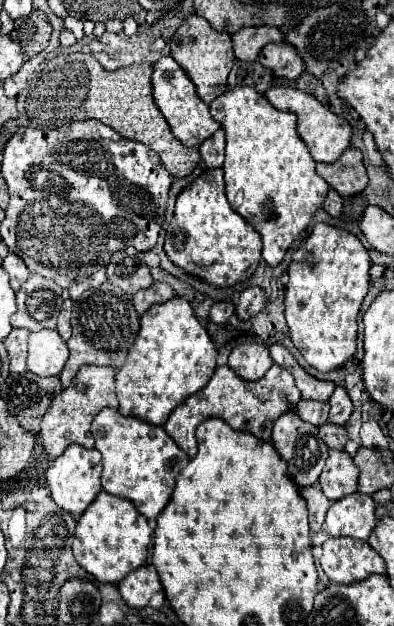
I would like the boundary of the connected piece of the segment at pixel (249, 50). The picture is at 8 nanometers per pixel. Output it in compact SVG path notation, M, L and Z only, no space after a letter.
M252 26L252 28L240 28L236 34L232 34L234 52L238 60L252 62L258 58L260 50L268 42L282 42L284 34L278 28L270 26Z

